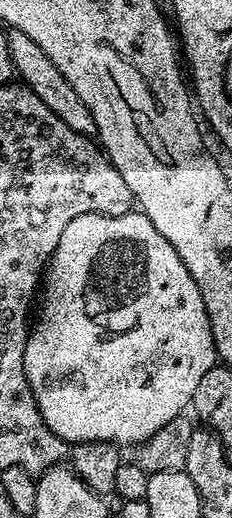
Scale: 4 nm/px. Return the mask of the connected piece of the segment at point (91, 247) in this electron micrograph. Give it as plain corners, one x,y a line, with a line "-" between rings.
132,210
120,216
106,216
105,214
97,214
96,212
81,214
77,218
73,218
73,222
69,222
69,226
65,226
65,230
61,230
61,238
57,242
57,246
53,250
50,260
47,261
45,275
41,281
41,299
37,304
37,315
34,317
33,327
28,331
27,341
25,342
25,378
33,390
33,398
37,402
41,418
47,423
49,430
53,430
53,434
57,434
62,440
66,440
68,445
92,444
100,440
106,444
114,444
116,446
124,446
123,444
138,446
142,444
145,438
149,438
157,430
161,430
161,426
165,426
165,422
173,422
173,418
184,415
186,408
183,407
186,404
188,407
194,401
195,391
201,382
201,378
205,378
205,374
211,368
216,367
216,364
215,335
211,329
211,315
207,313
205,308
205,298
201,296
201,290
197,290
197,282
193,282
193,274
189,274
189,270
185,270
185,262
181,262
177,250
173,250
170,242
153,226
153,222
149,222
149,218
143,215
142,211

